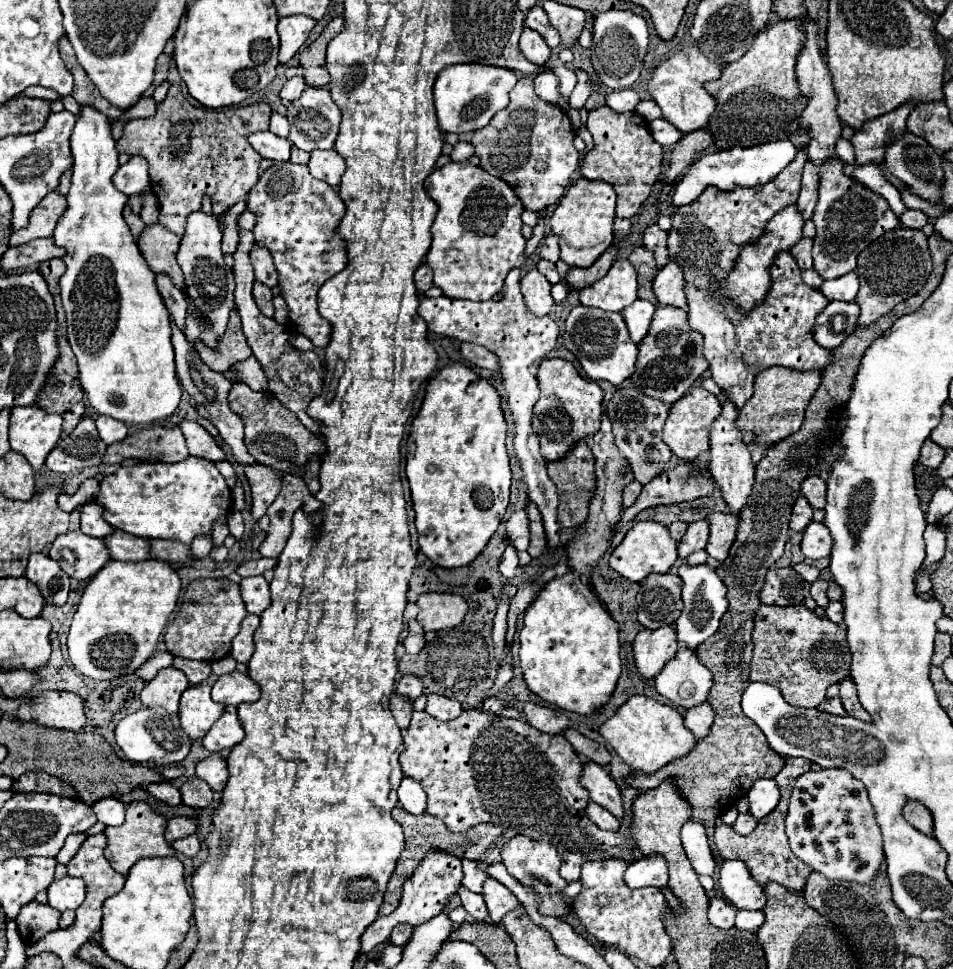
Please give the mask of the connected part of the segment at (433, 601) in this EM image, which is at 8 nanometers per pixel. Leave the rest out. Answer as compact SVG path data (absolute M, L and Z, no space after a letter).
M420 594L416 604L420 606L416 620L420 622L424 632L454 628L462 622L468 610L466 600L456 594Z

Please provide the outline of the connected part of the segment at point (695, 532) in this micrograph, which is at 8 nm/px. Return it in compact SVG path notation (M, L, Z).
M706 520L692 522L678 544L678 560L686 560L692 552L704 550L706 540L708 540L708 522Z

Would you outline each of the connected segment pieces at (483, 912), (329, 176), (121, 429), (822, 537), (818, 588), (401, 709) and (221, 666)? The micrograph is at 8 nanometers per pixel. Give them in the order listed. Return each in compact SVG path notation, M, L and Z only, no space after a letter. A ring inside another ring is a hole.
M460 886L458 888L458 896L460 896L462 906L466 908L466 912L472 916L472 920L478 920L478 922L488 920L488 910L486 910L486 904L484 904L482 894L474 894L468 888Z
M314 150L312 158L308 162L310 174L318 180L328 182L334 190L338 190L340 178L344 174L344 160L338 156L338 152L332 150Z
M98 416L96 426L98 426L98 432L100 432L100 438L108 446L116 444L116 442L122 442L128 434L128 428L122 422L118 422L114 418L108 418L108 416Z
M810 522L804 530L802 538L802 554L810 560L820 560L830 556L832 550L832 536L822 522Z
M824 568L824 570L820 572L820 576L818 576L818 580L812 584L812 598L814 598L816 604L822 606L822 608L826 608L826 606L830 604L830 600L828 600L828 596L826 596L828 582L830 582L830 570Z
M394 694L390 698L390 710L392 710L394 718L396 718L396 724L400 728L408 728L410 716L412 716L412 700L406 700L406 698Z
M225 656L220 660L216 660L212 663L212 673L216 676L221 676L224 674L229 674L236 670L237 662L230 656Z

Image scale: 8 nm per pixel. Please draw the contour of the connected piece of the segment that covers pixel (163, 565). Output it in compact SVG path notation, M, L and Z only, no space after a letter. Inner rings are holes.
M110 560L84 588L68 632L72 664L88 678L114 680L138 670L156 652L158 638L180 596L178 572L166 560Z

